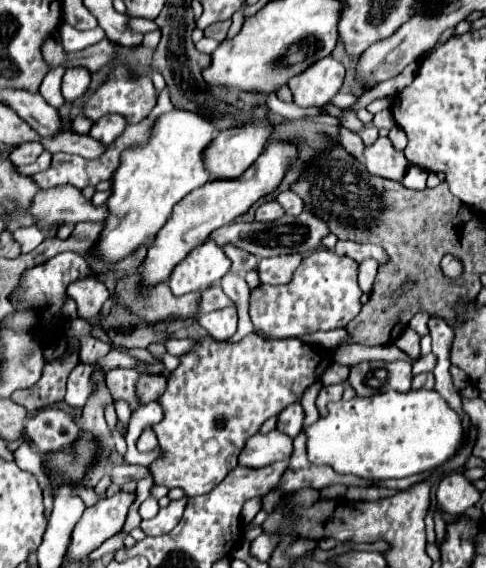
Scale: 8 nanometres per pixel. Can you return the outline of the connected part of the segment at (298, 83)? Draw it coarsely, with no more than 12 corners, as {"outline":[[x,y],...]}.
{"outline":[[324,57],[288,81],[298,107],[340,91],[344,65]]}

